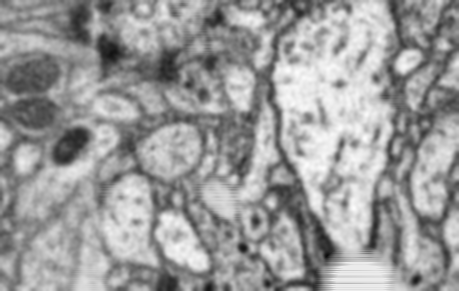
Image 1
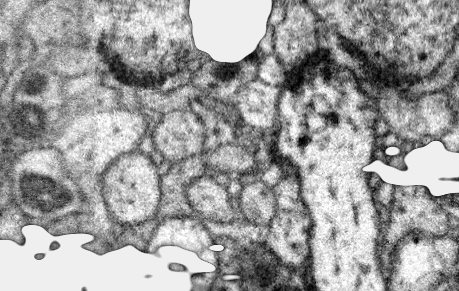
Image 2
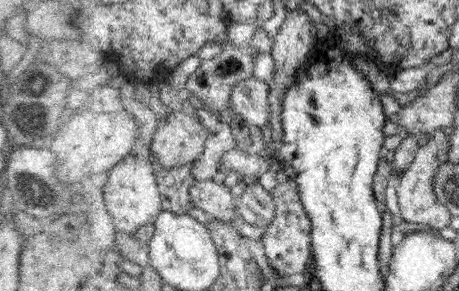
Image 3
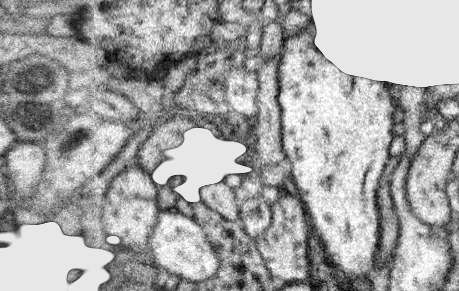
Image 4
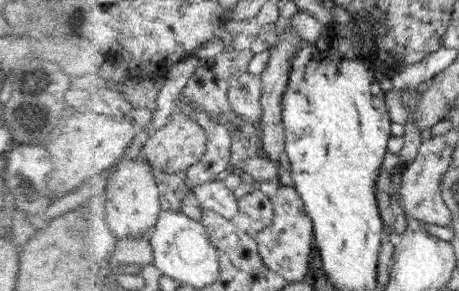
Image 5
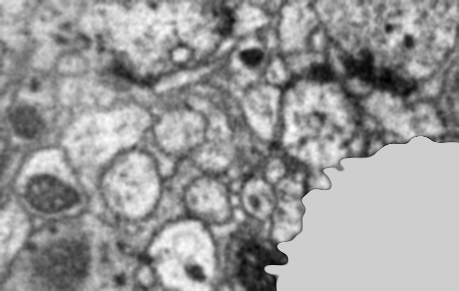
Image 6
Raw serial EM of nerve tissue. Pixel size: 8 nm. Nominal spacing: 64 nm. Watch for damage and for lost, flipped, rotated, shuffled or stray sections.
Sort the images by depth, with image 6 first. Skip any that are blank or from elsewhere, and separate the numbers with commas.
6, 2, 3, 5, 4, 1

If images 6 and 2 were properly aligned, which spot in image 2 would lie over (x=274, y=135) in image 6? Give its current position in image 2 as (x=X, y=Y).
(x=274, y=135)

